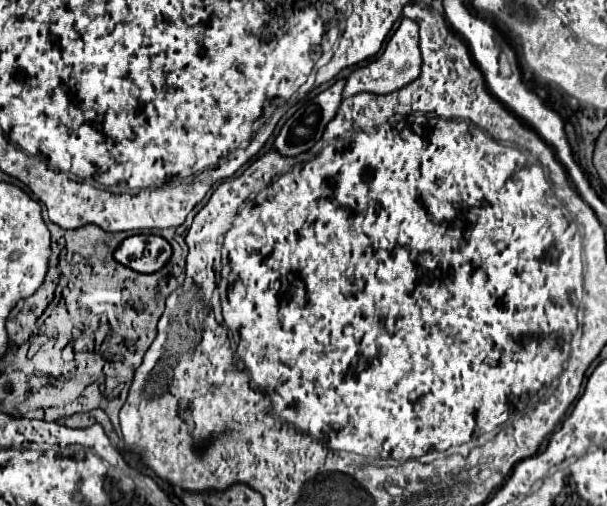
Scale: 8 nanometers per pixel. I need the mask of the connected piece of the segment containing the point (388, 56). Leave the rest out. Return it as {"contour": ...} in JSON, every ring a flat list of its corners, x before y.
{"contour":[[403,18,401,20,401,26,397,28,397,32,389,38,387,46,385,46,385,52,375,58,373,62,365,64,365,66,359,66,351,72,351,76,347,78,347,86,345,86,345,94,343,98,347,96,353,96,357,92,373,92,373,94,389,94,405,84,409,84,413,78,417,78,419,74,419,68,421,68,421,52,419,52,419,26,409,20,409,18]]}

